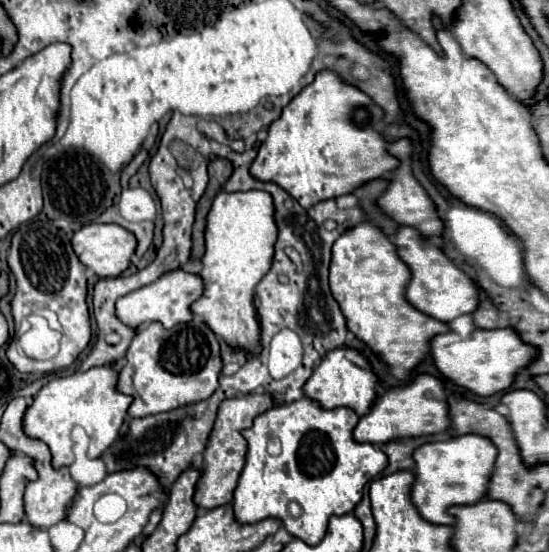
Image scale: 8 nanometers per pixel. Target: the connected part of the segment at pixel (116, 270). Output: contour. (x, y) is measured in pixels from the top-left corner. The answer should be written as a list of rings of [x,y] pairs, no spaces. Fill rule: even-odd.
[[[89,223],[73,235],[71,243],[73,243],[73,249],[75,249],[79,261],[103,279],[119,277],[129,267],[131,257],[135,253],[135,235],[115,223]]]

